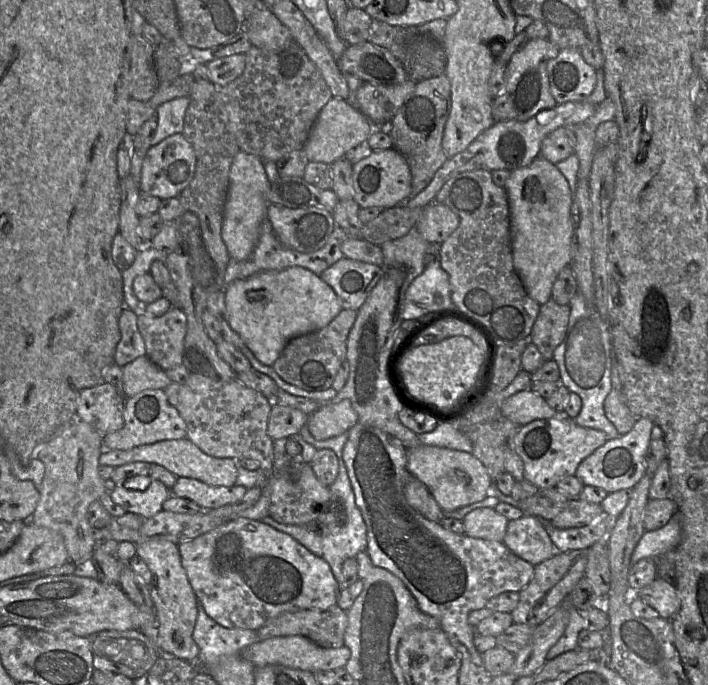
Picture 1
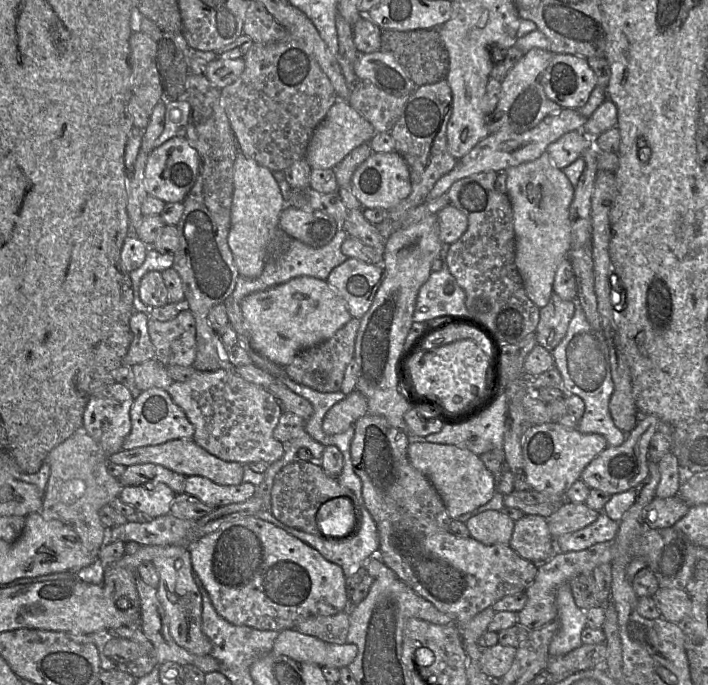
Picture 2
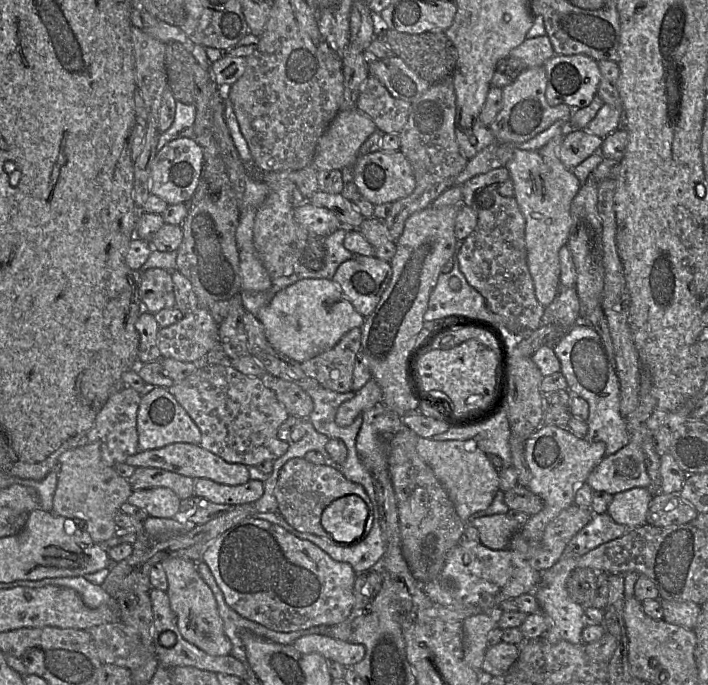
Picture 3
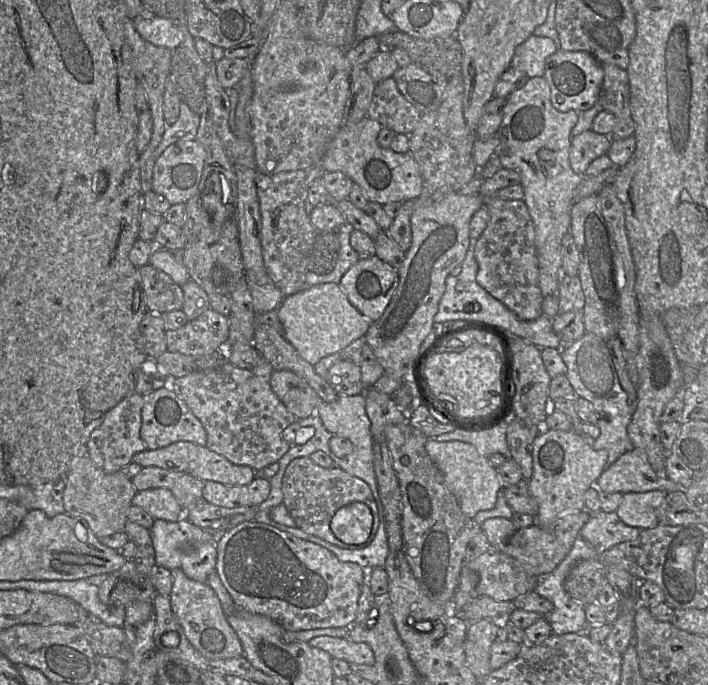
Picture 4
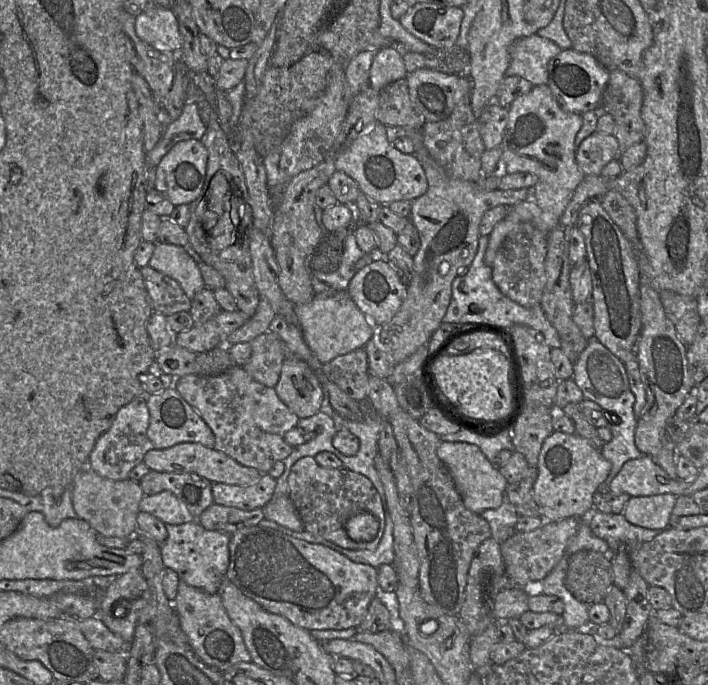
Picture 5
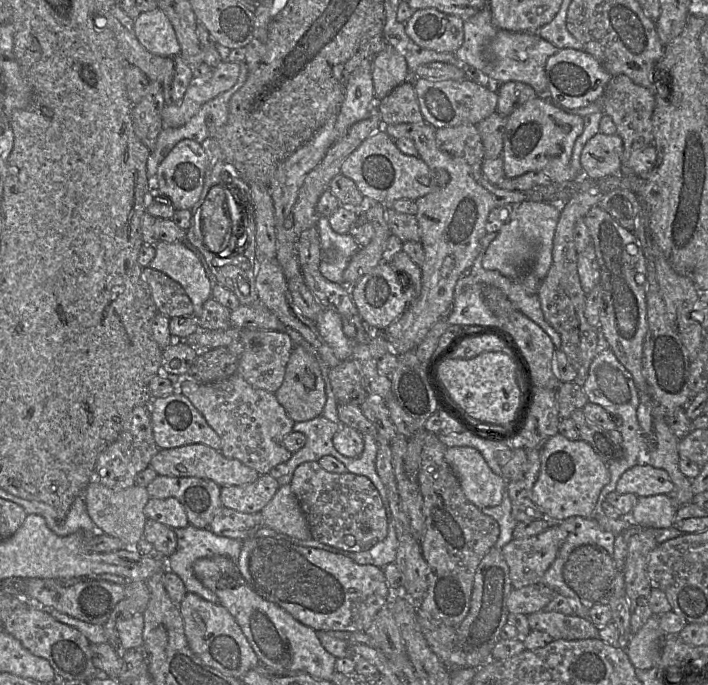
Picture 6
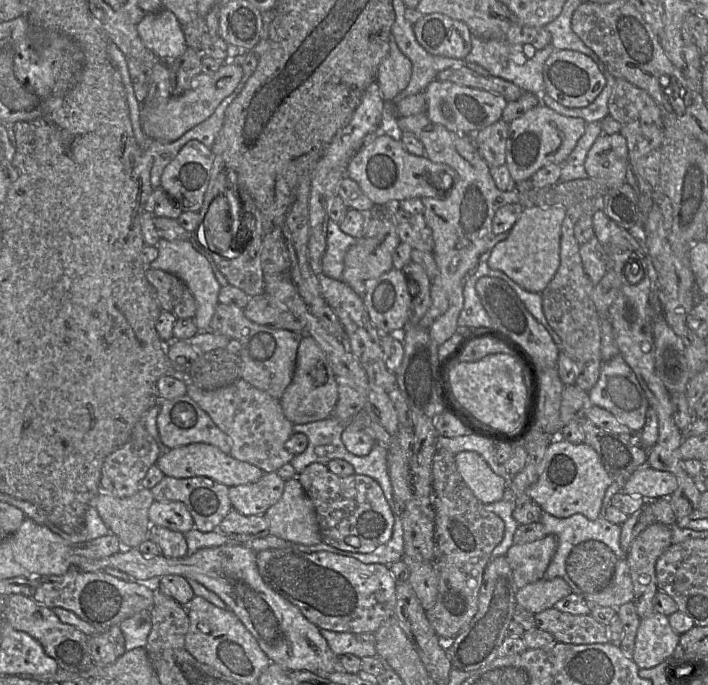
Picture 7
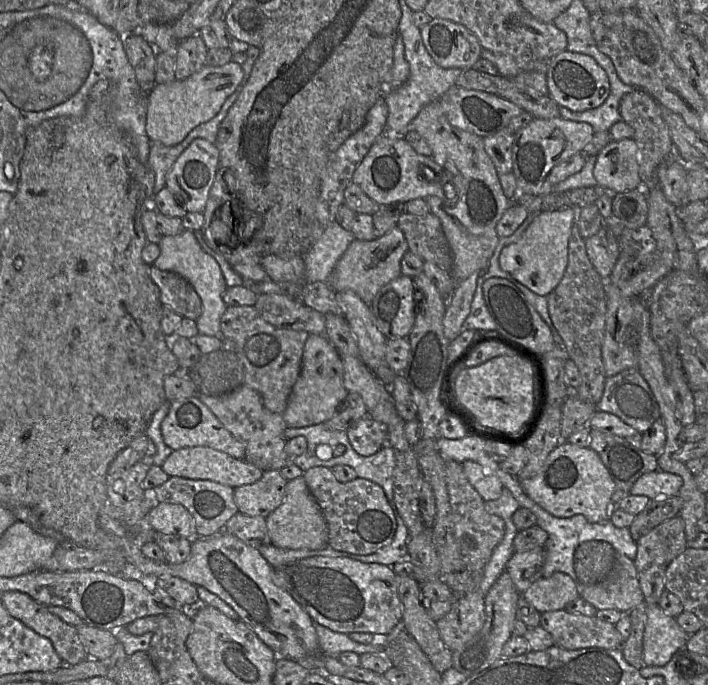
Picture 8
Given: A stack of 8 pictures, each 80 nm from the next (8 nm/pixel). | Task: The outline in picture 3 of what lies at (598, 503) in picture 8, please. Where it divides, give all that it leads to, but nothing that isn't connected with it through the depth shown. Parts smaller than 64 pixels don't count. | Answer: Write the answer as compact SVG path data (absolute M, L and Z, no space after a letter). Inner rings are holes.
M541 425L527 438L525 458L531 474L527 487L544 502L543 509L530 516L529 520L519 528L519 532L531 546L539 545L547 524L562 510L574 504L578 487L586 483L591 471L605 457L605 452L605 443L589 442L579 438L568 427Z

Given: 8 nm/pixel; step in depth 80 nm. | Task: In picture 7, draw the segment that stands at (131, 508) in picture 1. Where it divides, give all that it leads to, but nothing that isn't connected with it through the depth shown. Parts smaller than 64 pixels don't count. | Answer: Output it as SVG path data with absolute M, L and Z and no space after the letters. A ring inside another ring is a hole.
M154 500L149 507L148 518L153 525L183 534L194 528L189 511L180 501Z

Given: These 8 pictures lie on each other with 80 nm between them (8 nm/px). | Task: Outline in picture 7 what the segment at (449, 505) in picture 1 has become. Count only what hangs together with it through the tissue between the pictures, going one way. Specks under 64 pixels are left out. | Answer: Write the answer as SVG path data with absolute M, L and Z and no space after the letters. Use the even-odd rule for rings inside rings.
M462 451L455 454L454 459L463 481L483 505L502 499L506 481L496 475L478 453Z

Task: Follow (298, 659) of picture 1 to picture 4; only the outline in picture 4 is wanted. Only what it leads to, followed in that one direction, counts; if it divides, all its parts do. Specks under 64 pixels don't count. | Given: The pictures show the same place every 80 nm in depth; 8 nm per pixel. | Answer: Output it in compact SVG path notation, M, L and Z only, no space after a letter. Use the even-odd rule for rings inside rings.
M318 636L308 641L312 647L328 652L333 658L342 659L349 664L372 665L375 655L366 643L356 643L348 638Z

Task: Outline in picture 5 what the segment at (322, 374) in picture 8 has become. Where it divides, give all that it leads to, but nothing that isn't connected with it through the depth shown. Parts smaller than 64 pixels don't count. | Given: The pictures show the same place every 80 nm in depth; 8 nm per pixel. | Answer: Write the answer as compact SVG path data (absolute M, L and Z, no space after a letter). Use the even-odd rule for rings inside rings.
M294 357L284 361L274 390L299 419L318 413L324 399L324 389L316 373L305 361Z

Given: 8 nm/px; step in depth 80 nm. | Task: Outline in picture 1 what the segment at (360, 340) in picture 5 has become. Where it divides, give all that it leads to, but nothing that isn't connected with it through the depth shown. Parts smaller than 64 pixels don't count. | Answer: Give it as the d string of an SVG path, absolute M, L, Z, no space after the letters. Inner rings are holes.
M293 266L238 279L225 290L226 321L264 365L272 366L292 339L326 327L344 308L334 290L312 271Z

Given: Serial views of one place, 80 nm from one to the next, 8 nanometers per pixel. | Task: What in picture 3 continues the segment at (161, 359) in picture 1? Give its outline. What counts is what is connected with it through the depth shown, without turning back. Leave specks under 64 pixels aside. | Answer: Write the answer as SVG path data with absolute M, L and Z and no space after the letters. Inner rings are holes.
M207 308L185 314L179 322L160 327L157 345L162 358L182 362L203 362L207 353L219 344L219 324Z

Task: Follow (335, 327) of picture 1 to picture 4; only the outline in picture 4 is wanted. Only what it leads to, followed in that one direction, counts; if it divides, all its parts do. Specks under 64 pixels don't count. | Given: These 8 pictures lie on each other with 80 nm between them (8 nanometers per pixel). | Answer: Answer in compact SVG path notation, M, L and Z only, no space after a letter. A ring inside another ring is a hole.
M365 337L358 338L339 352L322 358L314 370L328 382L338 394L348 396L364 393L361 380L361 353Z

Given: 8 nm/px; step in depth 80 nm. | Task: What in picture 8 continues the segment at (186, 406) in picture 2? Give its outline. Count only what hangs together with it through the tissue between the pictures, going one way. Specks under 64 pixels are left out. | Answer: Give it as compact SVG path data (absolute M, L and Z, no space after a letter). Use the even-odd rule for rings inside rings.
M242 385L238 389L223 396L211 397L198 394L196 397L205 404L223 426L246 446L245 460L262 471L280 470L289 464L291 457L285 452L286 438L284 431L287 425L281 414L268 410L261 395Z

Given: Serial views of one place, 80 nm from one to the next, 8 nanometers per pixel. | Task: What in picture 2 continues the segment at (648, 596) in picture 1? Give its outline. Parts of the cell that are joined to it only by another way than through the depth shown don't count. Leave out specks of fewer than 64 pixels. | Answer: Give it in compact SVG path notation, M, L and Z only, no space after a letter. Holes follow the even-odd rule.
M659 587L651 598L661 617L673 623L681 624L691 611L691 599L683 589Z

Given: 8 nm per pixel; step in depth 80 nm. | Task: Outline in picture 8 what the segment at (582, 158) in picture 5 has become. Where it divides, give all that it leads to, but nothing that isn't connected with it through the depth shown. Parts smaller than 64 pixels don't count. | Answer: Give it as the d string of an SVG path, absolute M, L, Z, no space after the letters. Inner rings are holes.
M630 138L609 142L596 156L593 173L598 185L611 193L642 189L636 141Z

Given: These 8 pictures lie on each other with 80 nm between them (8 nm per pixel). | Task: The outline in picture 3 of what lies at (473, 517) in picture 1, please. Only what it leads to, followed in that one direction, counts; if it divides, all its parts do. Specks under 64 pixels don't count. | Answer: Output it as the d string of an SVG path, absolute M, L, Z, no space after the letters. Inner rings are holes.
M506 514L476 518L469 521L469 524L478 530L480 543L492 550L508 548L511 538L522 526L516 520L507 517Z

